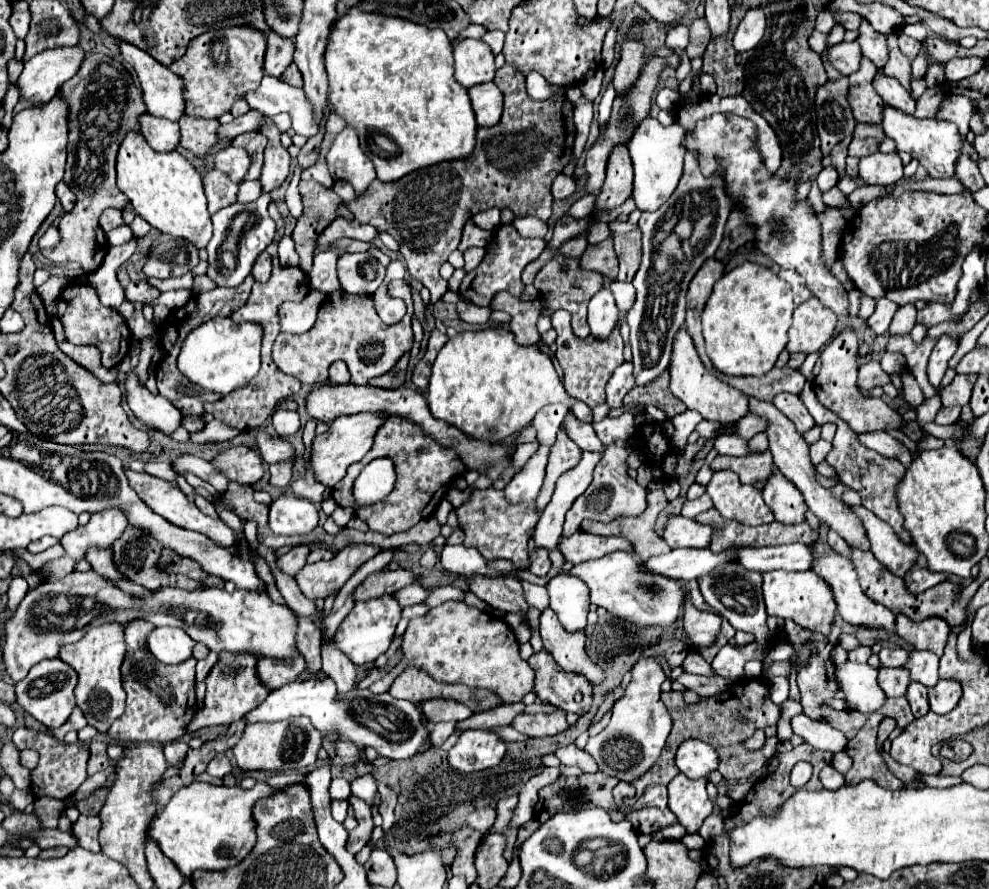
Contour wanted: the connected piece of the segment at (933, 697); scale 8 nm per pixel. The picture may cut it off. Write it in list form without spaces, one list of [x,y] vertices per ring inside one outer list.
[[[939,680],[937,686],[929,688],[929,704],[935,714],[947,714],[961,700],[961,686],[953,680]]]

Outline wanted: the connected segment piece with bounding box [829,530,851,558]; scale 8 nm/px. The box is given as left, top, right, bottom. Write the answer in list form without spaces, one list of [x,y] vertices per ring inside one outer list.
[[[829,530],[829,546],[835,550],[835,552],[839,552],[841,556],[847,556],[847,558],[851,558],[851,550],[849,550],[849,544],[843,540],[843,538],[839,538],[833,530]]]

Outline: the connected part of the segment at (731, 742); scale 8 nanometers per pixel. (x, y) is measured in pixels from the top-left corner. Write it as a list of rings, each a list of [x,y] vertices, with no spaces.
[[[739,680],[727,692],[721,692],[711,698],[703,698],[699,704],[685,704],[681,692],[673,692],[673,690],[663,692],[663,702],[673,718],[673,730],[667,738],[667,744],[665,744],[659,760],[653,764],[653,768],[647,774],[643,774],[641,778],[631,782],[631,786],[635,786],[635,790],[637,790],[637,796],[641,796],[647,786],[669,784],[675,778],[675,774],[679,774],[679,768],[675,766],[675,752],[677,752],[679,744],[687,738],[699,738],[699,740],[715,746],[715,750],[721,756],[719,772],[727,782],[739,782],[739,780],[747,778],[749,774],[753,774],[755,770],[759,770],[765,762],[769,762],[775,756],[775,746],[779,742],[777,736],[767,738],[767,748],[759,748],[759,752],[747,752],[747,748],[743,748],[743,740],[747,740],[747,736],[753,734],[755,724],[757,724],[755,720],[767,720],[767,726],[777,724],[777,720],[781,716],[781,706],[769,708],[767,700],[771,700],[769,686],[763,680]]]

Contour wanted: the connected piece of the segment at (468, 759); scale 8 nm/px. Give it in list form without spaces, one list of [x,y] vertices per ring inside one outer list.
[[[467,730],[449,750],[449,764],[459,772],[479,772],[497,766],[507,752],[505,740],[491,730]]]

